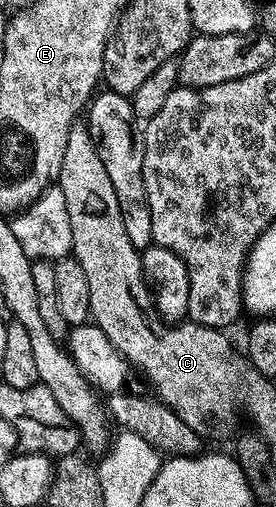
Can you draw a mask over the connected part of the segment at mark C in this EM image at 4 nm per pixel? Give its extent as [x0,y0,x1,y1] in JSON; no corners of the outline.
[59,129,241,437]

